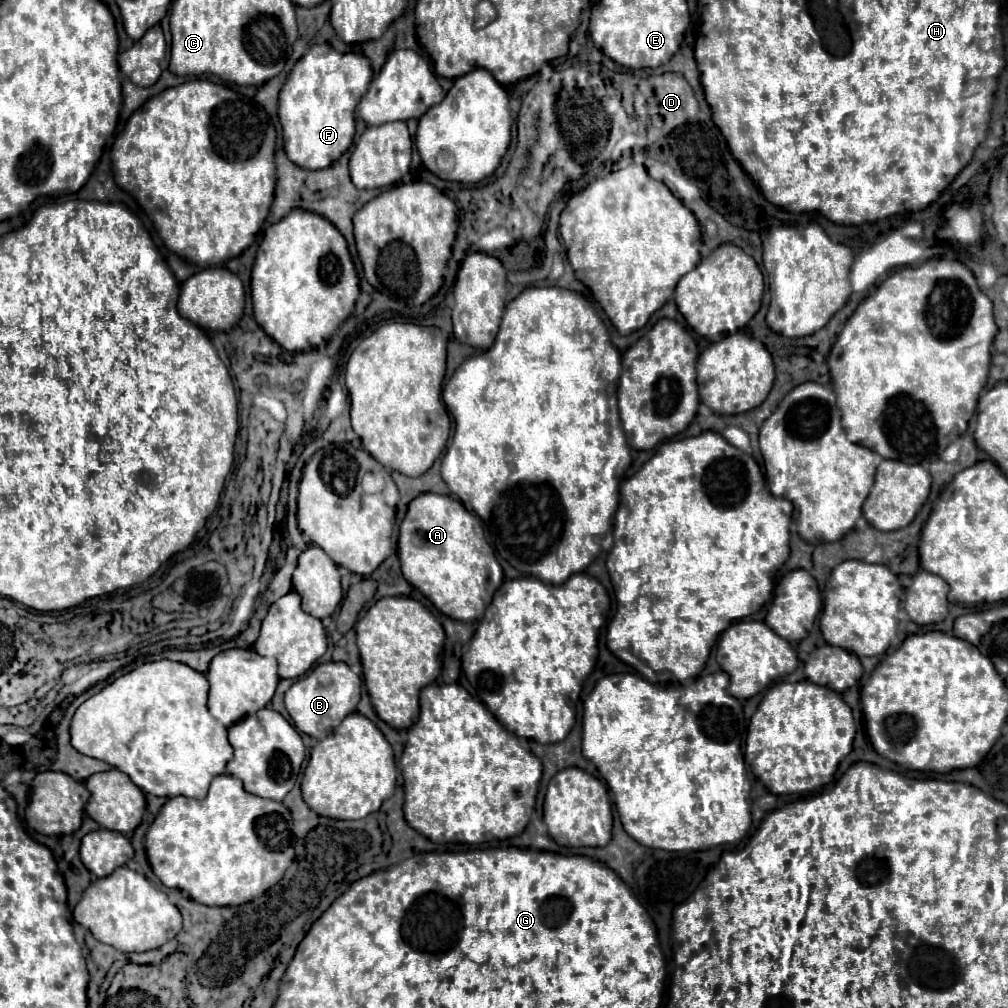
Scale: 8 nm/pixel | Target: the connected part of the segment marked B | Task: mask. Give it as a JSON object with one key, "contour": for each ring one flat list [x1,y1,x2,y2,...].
{"contour":[[324,662,324,664,318,664,304,678,296,680,286,690,284,704,286,704,286,710,288,710,294,726,300,732,304,732,316,740,322,740,348,714,352,714,356,710,356,704,360,702,360,688,362,688,362,680,344,662]]}

